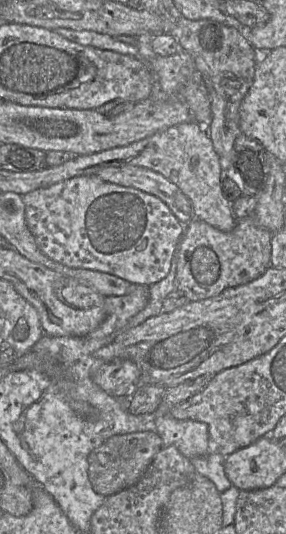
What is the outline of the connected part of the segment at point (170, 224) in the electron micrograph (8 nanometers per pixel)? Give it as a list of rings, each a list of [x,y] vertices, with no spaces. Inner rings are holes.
[[[97,175],[73,177],[22,197],[26,224],[43,254],[63,265],[109,273],[132,284],[151,286],[167,276],[185,230],[159,197],[132,186],[106,182]]]

